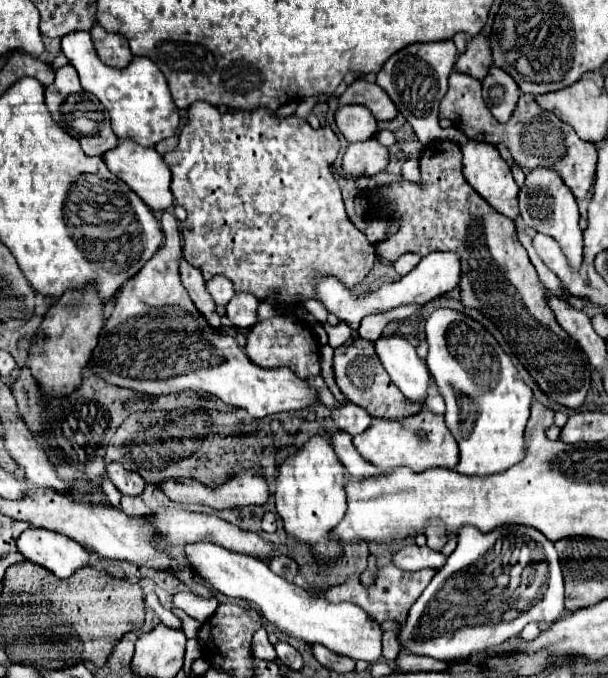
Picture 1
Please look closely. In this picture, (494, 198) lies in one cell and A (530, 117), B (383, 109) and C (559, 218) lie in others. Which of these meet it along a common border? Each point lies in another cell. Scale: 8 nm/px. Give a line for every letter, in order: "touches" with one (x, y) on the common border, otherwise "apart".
A: touches (483, 142)
B: apart
C: touches (518, 200)

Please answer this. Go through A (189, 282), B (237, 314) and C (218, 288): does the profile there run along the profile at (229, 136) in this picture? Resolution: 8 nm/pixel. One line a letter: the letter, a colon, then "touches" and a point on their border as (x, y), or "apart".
A: touches (194, 266)
B: touches (250, 293)
C: touches (226, 277)

